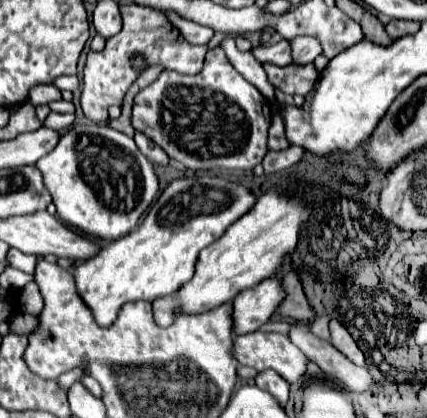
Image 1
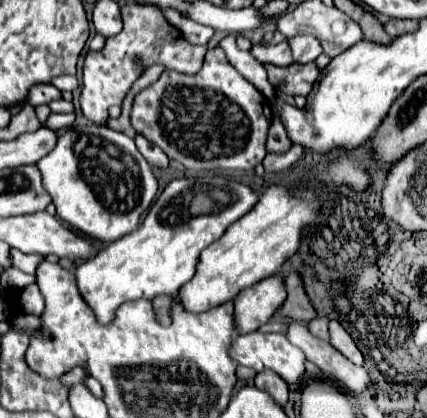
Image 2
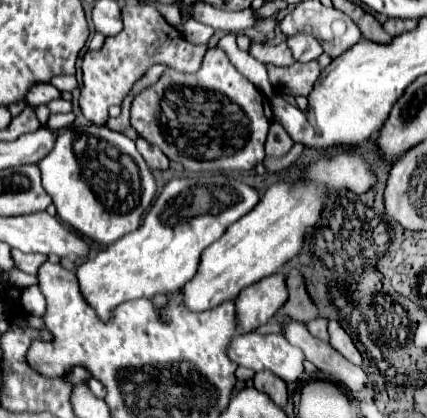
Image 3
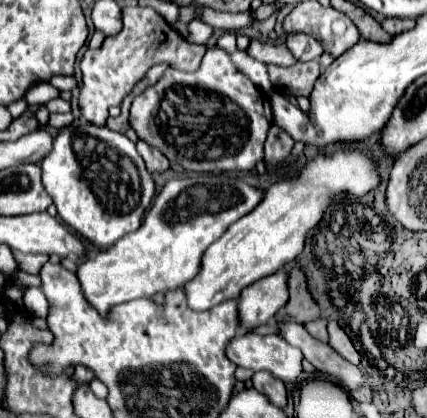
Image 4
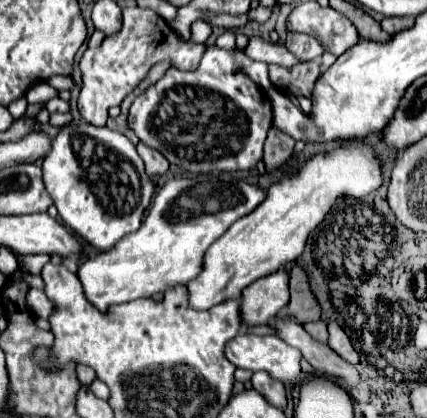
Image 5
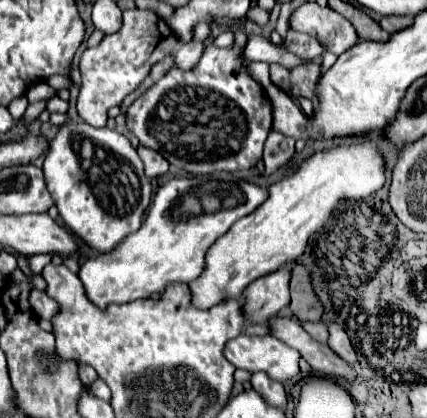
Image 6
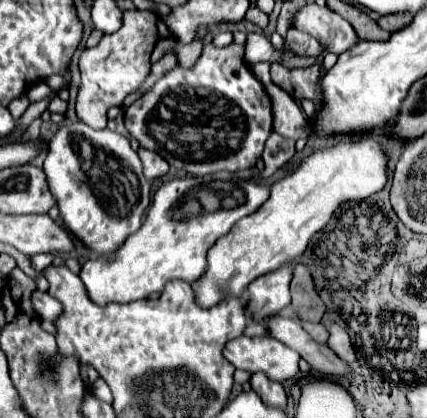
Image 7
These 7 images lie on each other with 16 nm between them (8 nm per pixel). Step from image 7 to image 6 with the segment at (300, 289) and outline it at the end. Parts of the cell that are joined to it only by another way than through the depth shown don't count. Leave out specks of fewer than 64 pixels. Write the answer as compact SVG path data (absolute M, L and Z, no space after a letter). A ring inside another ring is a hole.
M302 264L294 266L290 292L292 292L290 308L296 314L296 318L302 322L320 322L324 314L324 306L312 288L312 280L306 266Z

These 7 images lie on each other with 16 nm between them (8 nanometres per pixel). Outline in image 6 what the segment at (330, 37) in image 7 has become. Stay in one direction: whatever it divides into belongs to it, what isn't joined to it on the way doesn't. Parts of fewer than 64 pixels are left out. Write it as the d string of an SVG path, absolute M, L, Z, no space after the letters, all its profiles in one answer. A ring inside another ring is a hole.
M316 2L300 6L290 18L290 28L308 32L336 56L346 52L358 40L356 30L348 24L348 20L344 20L344 16L332 12L330 8L320 8Z

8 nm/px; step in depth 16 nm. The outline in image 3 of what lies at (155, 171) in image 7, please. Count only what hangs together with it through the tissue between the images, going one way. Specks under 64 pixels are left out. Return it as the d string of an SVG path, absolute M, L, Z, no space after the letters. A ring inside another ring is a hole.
M138 138L136 140L136 148L138 152L144 156L148 168L154 172L154 170L166 170L168 168L168 158L164 156L164 152L160 152L160 148L154 148L150 146L146 140Z

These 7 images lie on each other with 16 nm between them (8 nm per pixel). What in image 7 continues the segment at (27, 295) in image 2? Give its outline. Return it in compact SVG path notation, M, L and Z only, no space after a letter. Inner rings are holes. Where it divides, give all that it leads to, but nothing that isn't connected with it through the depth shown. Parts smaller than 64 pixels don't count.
M34 292L32 302L34 302L36 312L38 312L44 320L50 320L50 322L54 322L56 316L60 316L60 312L64 310L64 308L56 302L56 298L50 296L48 292Z

